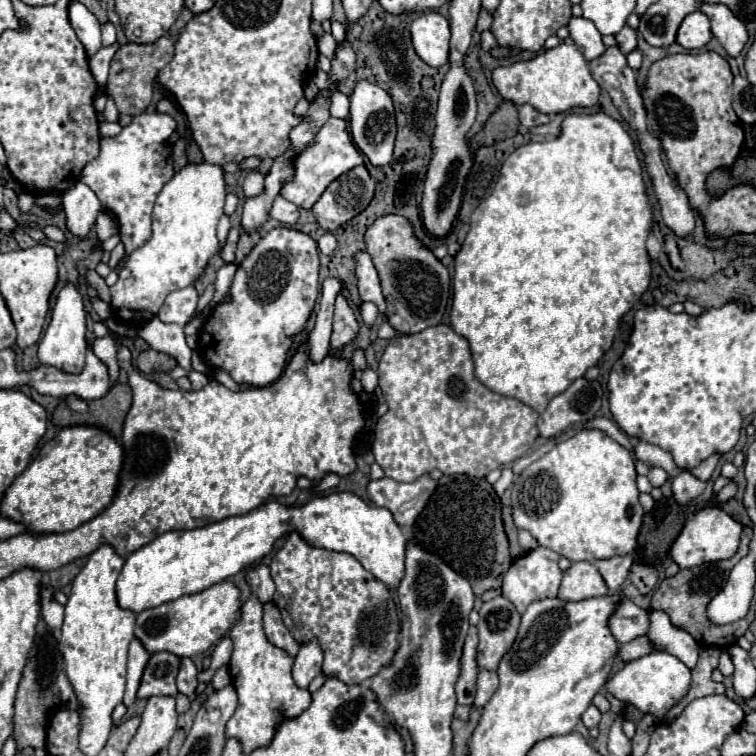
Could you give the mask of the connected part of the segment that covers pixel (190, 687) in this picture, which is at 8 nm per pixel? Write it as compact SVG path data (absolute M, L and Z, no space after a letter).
M180 658L180 670L178 670L178 678L176 678L176 686L182 694L186 694L190 700L194 698L194 688L198 684L196 680L196 666L190 658Z

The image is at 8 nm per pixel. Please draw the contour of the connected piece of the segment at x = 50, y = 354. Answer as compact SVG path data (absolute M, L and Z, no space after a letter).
M68 282L54 304L52 310L52 318L50 324L40 340L38 346L38 358L42 364L48 366L56 366L64 372L80 372L84 368L84 358L86 358L86 350L88 350L88 342L86 342L86 308L84 308L84 298L80 294L80 288L74 282Z

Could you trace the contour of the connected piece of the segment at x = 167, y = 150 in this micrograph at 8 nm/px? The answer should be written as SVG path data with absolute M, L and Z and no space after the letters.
M144 112L132 118L128 126L114 138L102 138L100 154L88 162L82 170L80 180L94 190L102 210L112 214L120 226L120 240L126 248L128 258L138 246L144 246L152 234L152 206L162 186L174 176L172 148L168 144L176 122L168 114Z

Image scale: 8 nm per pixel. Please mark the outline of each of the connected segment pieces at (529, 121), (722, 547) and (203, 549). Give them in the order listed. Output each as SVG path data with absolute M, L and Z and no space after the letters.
M528 104L518 106L518 114L520 114L520 124L526 126L526 128L534 128L534 126L540 126L540 124L548 124L550 122L550 118L546 114L534 110Z
M730 482L728 486L724 486L712 504L704 506L702 510L698 510L682 528L682 532L678 534L678 538L674 540L672 548L670 548L670 558L680 566L680 568L692 568L704 562L718 562L718 560L726 560L730 556L736 554L738 550L738 542L740 542L740 534L742 534L742 526L730 518L722 510L722 506L736 494L736 484Z
M332 492L328 496L314 496L304 506L284 506L272 500L242 516L232 516L194 530L160 534L154 542L126 558L116 582L118 604L138 614L184 594L202 592L262 560L272 552L274 542L290 532L296 532L316 548L352 554L388 588L396 588L404 576L406 538L392 514L386 508L366 504L352 492Z

